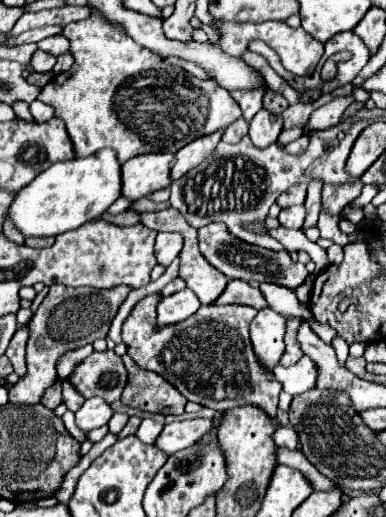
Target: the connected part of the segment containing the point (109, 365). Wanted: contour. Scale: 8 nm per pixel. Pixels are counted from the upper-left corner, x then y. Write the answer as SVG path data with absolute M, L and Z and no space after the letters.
M103 351L91 353L81 361L69 381L85 399L97 395L107 403L115 403L119 401L125 383L129 383L129 373L115 351Z

